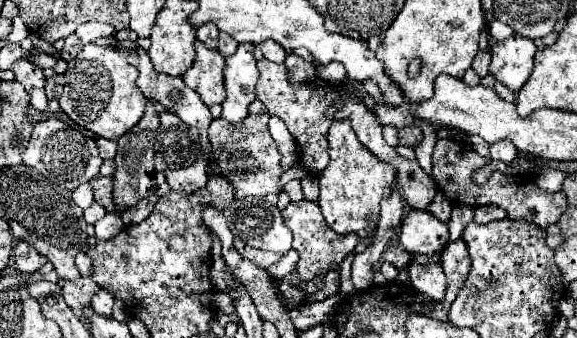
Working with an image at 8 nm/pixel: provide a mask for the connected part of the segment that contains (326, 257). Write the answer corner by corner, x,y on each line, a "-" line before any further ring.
301,199
297,203
289,203
287,209
281,211
285,225
291,229
293,233
293,249
299,253
299,263
295,267
299,279
311,281
317,277
323,277
325,273
329,273
333,267
339,267
341,261
355,249
355,245
359,243
359,237
355,237
355,233
347,233
347,235
337,235
333,229
329,229
329,225
325,223
321,209
315,207
313,201

